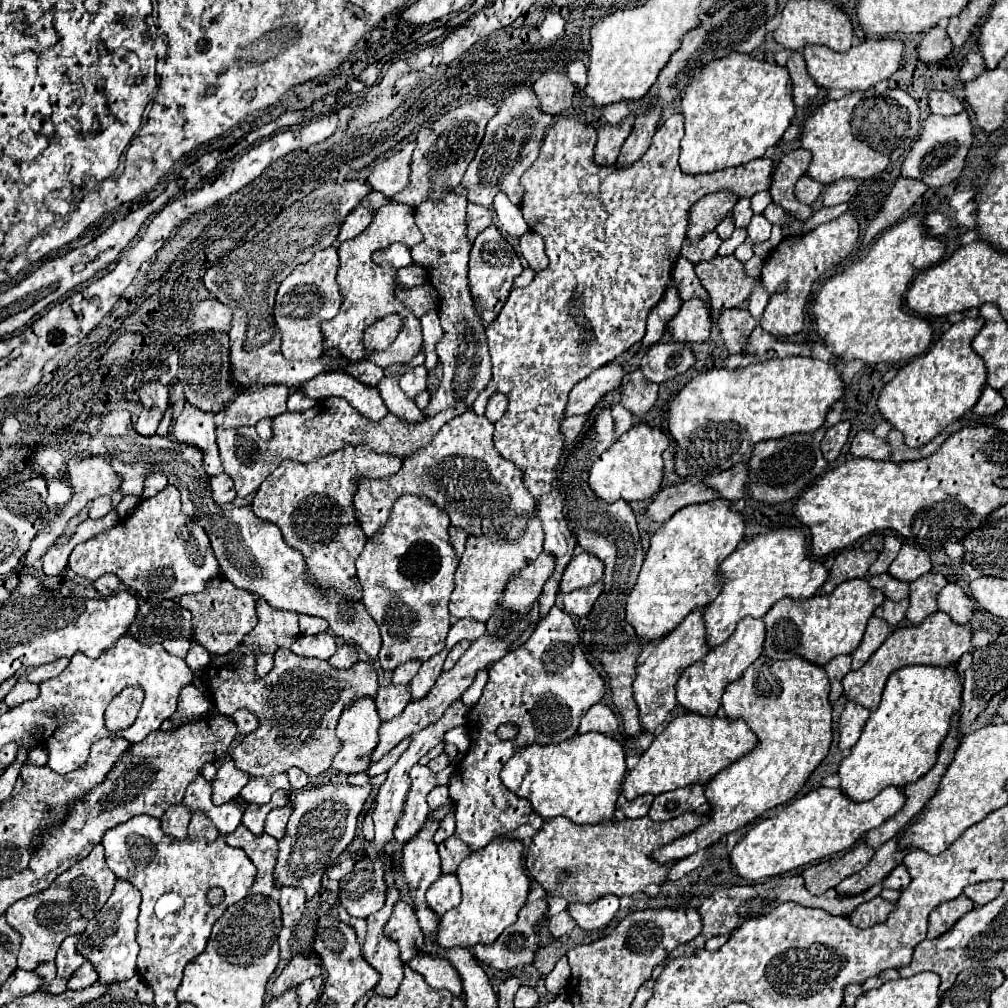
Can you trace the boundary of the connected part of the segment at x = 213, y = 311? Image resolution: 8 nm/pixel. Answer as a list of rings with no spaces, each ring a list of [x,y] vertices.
[[[204,299],[194,307],[190,315],[190,331],[228,331],[232,321],[232,311],[218,299]]]

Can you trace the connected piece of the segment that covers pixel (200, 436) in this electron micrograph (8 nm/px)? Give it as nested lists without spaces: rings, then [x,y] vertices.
[[[186,403],[182,415],[174,421],[174,437],[180,443],[192,445],[204,453],[204,469],[210,477],[222,473],[222,461],[216,445],[216,425],[212,413],[204,413]]]

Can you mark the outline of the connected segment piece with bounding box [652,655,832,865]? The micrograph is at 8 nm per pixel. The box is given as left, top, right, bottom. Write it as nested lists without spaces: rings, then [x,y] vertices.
[[[760,655],[738,681],[730,683],[722,695],[726,717],[744,719],[754,731],[758,745],[706,783],[710,821],[690,835],[668,843],[660,851],[652,851],[652,859],[662,865],[686,859],[696,851],[714,845],[720,837],[746,827],[764,811],[790,801],[826,757],[832,743],[832,709],[828,693],[830,681],[824,669],[802,657],[774,661]]]

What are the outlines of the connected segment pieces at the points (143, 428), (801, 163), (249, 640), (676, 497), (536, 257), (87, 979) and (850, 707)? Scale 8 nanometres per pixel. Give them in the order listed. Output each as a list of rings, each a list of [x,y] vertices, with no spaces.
[[[142,409],[142,413],[140,413],[140,417],[138,417],[138,421],[136,421],[136,431],[140,433],[140,435],[146,435],[146,437],[150,437],[150,435],[156,435],[156,427],[158,427],[158,423],[162,421],[162,411],[158,411],[158,409]]]
[[[804,149],[790,151],[782,155],[778,165],[772,171],[772,185],[770,185],[770,197],[776,205],[780,205],[792,219],[802,219],[806,221],[814,211],[812,207],[800,203],[794,197],[794,185],[796,181],[804,175],[804,171],[810,165],[810,155]]]
[[[256,601],[256,617],[258,623],[244,637],[244,645],[252,649],[256,655],[256,675],[263,678],[272,669],[272,657],[274,653],[284,647],[290,649],[292,641],[300,637],[298,631],[298,615],[292,611],[278,611],[272,609],[266,601]]]
[[[680,483],[680,485],[672,485],[672,487],[662,489],[656,495],[656,499],[650,503],[648,515],[654,521],[664,523],[682,507],[692,505],[692,503],[708,503],[712,499],[720,499],[720,495],[716,491],[712,491],[708,485],[704,485],[704,483],[696,483],[696,485]]]
[[[528,231],[528,233],[522,235],[522,239],[520,239],[520,253],[526,259],[528,267],[532,267],[534,273],[538,273],[538,271],[548,267],[548,257],[544,253],[544,241],[534,231]]]
[[[84,963],[80,965],[80,969],[76,969],[76,973],[72,975],[72,979],[68,979],[68,989],[72,991],[80,991],[84,987],[90,987],[96,983],[96,969],[92,967],[92,963]]]
[[[850,701],[846,703],[842,717],[840,717],[840,725],[838,725],[838,733],[840,733],[838,747],[840,747],[840,751],[848,751],[858,741],[868,715],[870,715],[870,711],[866,707],[850,703]]]

